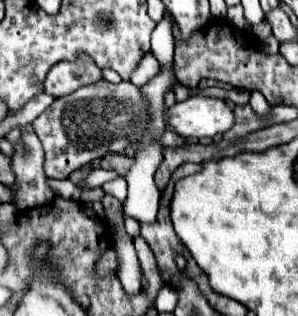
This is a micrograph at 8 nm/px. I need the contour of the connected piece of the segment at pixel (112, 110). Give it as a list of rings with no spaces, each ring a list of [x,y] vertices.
[[[102,79],[76,89],[76,93],[70,93],[68,97],[58,97],[32,125],[46,151],[46,175],[52,179],[66,179],[74,169],[102,157],[104,153],[122,153],[128,149],[128,141],[144,129],[140,89],[130,81],[114,85]]]

